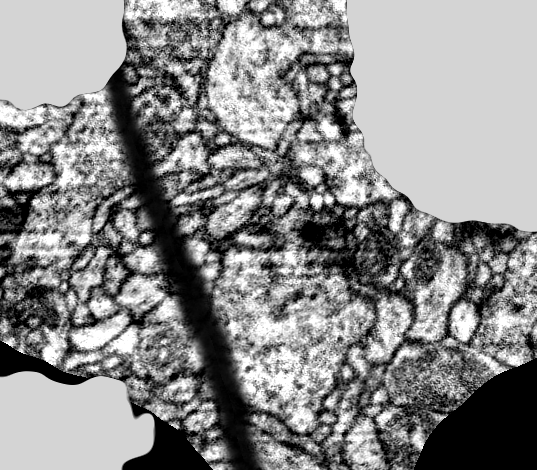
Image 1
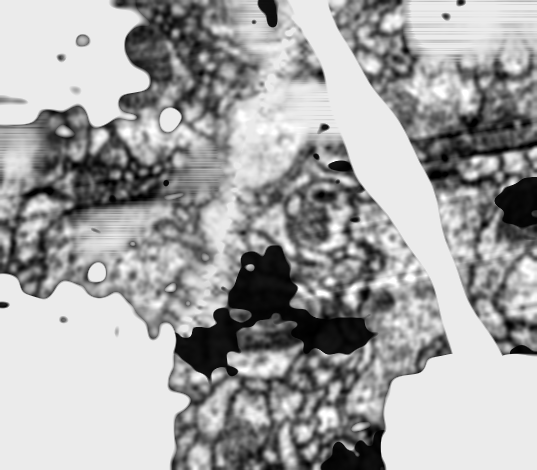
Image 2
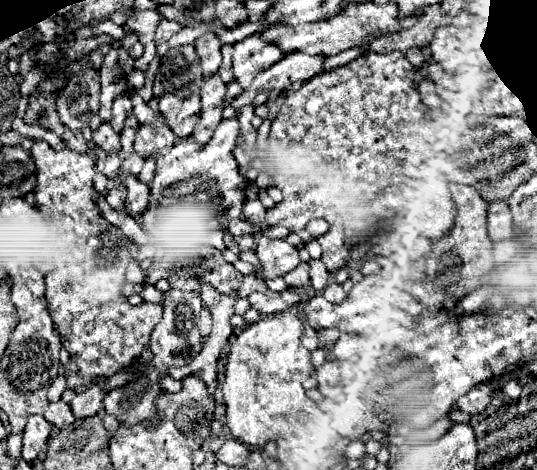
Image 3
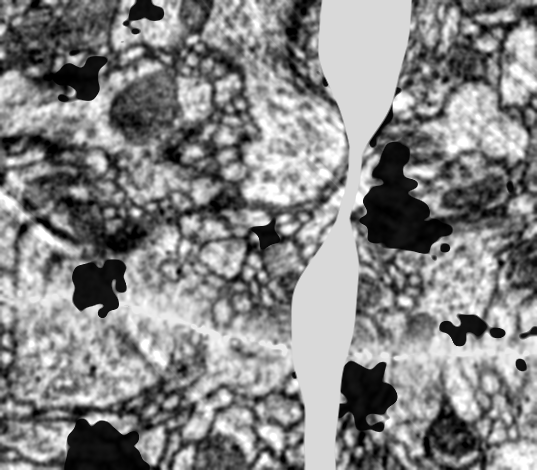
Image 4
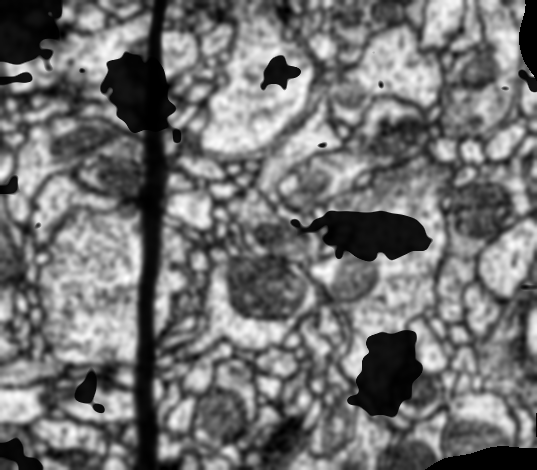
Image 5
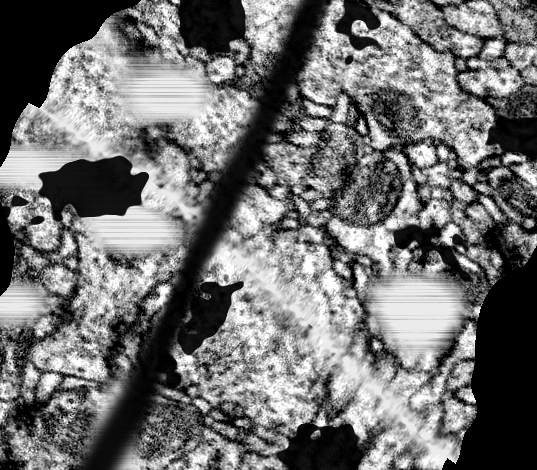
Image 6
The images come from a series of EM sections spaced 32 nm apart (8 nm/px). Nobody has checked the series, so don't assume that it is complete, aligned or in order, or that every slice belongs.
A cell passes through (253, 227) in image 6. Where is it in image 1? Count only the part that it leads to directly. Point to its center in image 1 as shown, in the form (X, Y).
(225, 220)

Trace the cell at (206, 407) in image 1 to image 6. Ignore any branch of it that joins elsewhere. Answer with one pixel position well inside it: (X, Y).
(465, 373)

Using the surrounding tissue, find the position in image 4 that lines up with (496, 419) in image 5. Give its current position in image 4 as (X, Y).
(532, 468)

